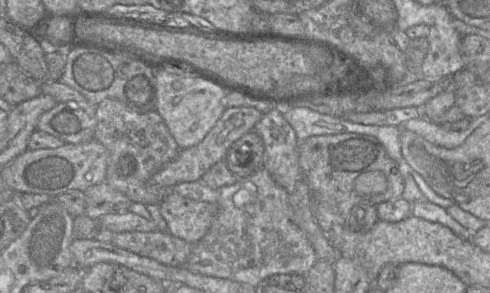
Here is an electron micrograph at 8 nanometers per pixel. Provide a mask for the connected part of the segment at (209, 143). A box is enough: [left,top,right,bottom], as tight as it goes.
[149,106,263,188]

